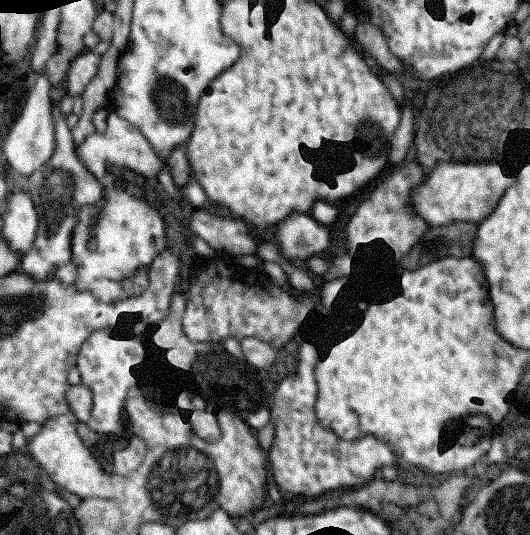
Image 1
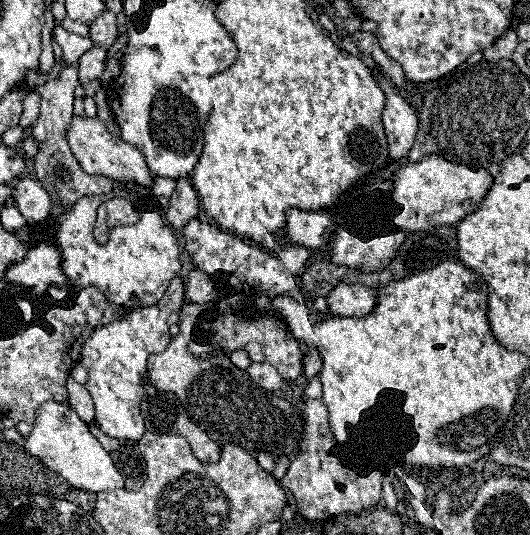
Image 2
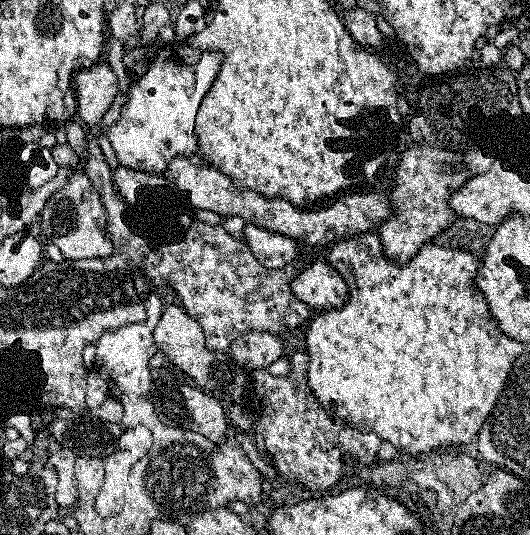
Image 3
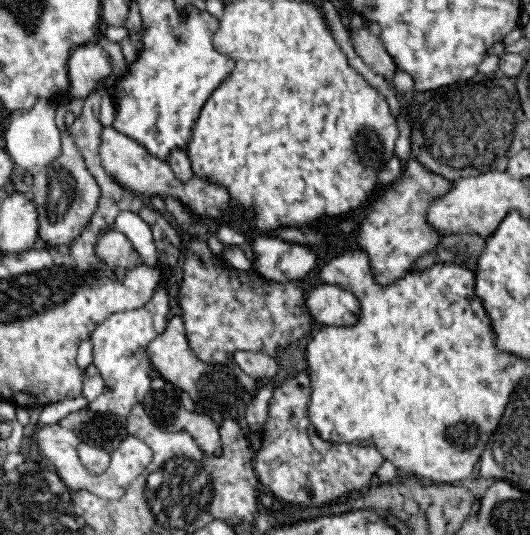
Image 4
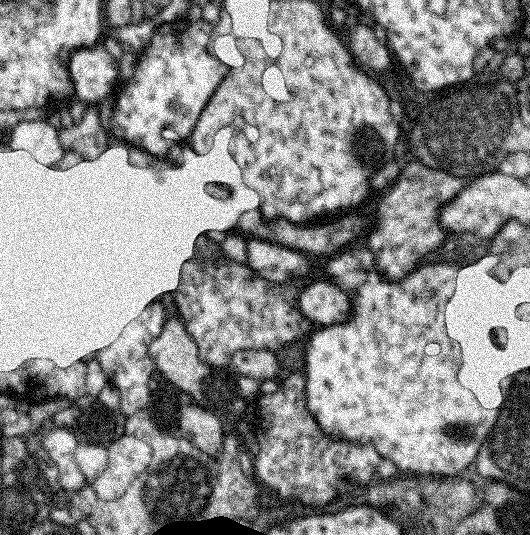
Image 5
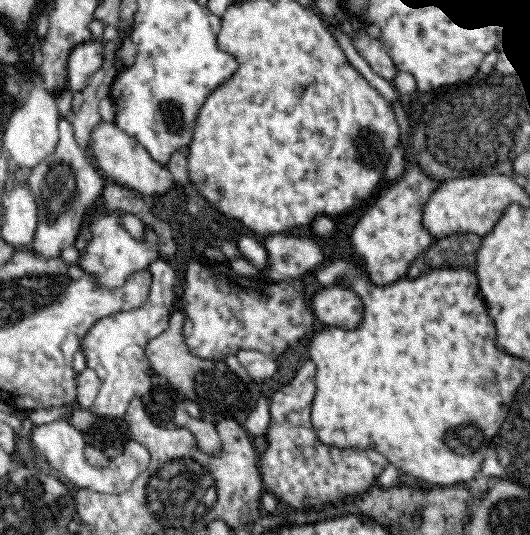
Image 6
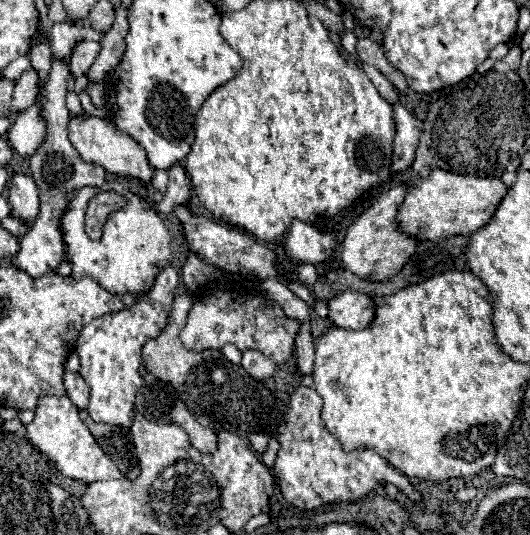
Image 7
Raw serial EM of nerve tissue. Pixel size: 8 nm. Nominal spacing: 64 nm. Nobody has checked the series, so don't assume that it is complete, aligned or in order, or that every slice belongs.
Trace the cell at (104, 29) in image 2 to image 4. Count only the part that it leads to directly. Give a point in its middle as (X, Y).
(117, 8)

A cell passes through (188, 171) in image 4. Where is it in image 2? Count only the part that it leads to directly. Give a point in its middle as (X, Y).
(183, 206)

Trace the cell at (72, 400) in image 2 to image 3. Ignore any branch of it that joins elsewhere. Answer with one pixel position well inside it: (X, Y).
(98, 393)

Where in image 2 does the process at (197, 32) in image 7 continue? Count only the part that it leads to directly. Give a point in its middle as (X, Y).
(178, 64)

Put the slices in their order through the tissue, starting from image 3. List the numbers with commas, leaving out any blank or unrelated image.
3, 5, 4, 6, 1, 7, 2

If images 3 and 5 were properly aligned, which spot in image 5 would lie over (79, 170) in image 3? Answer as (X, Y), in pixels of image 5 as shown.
(81, 154)

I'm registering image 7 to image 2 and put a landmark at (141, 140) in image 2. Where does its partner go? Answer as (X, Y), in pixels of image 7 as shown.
(135, 129)

